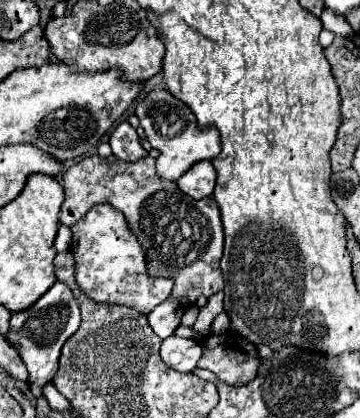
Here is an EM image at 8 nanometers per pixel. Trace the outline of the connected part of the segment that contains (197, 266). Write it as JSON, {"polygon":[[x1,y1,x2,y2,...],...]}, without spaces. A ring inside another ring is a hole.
{"polygon":[[115,156,85,158,63,174,63,188,65,202,59,216,67,226,79,221,95,204,109,204,125,214,131,232,147,252,149,274,175,280,171,298,181,298,185,306,191,306,199,296,209,298,223,290,219,268,223,224,215,198,189,198,179,190,177,182,157,176,151,156,145,156,141,162,123,162]]}

